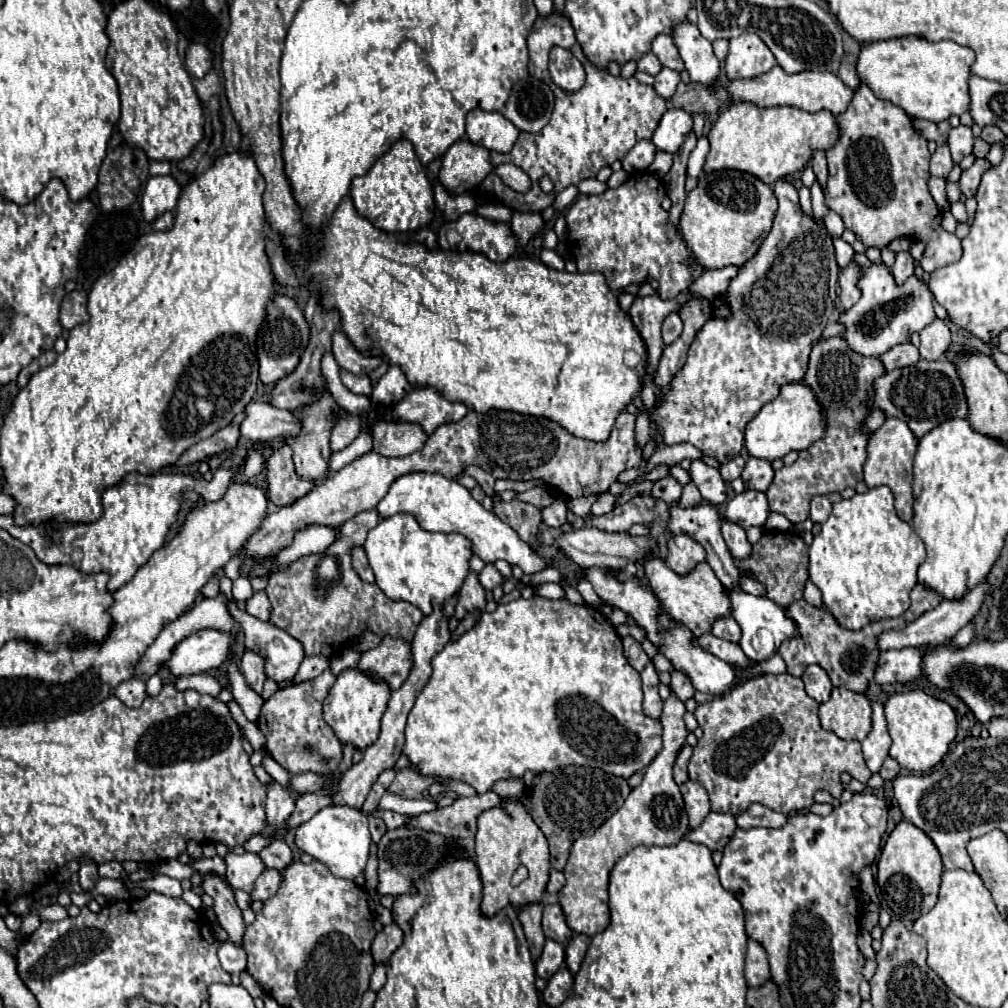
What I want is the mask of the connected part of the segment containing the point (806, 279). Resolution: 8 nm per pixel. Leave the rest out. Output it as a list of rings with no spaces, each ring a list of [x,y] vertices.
[[[784,179],[776,181],[774,193],[778,197],[778,211],[768,237],[758,253],[740,267],[734,279],[730,279],[728,289],[722,293],[724,301],[730,305],[730,317],[708,317],[688,349],[684,367],[672,377],[670,391],[656,401],[652,413],[656,433],[666,445],[692,443],[704,455],[710,455],[720,463],[728,463],[740,453],[744,445],[744,427],[750,417],[754,417],[764,403],[776,399],[782,385],[804,379],[812,343],[820,339],[828,317],[836,309],[840,267],[828,231],[820,227],[814,217],[802,213],[798,191],[792,183]]]

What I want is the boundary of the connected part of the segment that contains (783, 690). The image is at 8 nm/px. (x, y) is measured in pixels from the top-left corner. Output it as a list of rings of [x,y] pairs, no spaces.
[[[788,673],[754,677],[732,689],[728,695],[714,697],[712,701],[698,705],[694,715],[704,731],[704,737],[698,739],[698,745],[694,747],[688,763],[688,773],[690,779],[698,781],[708,791],[712,811],[716,813],[730,813],[738,817],[752,803],[762,803],[778,813],[788,815],[796,809],[810,807],[818,789],[830,791],[832,797],[840,799],[842,773],[850,773],[862,783],[866,783],[872,775],[862,759],[860,743],[844,741],[834,733],[822,729],[818,719],[818,703],[806,695],[802,679]]]

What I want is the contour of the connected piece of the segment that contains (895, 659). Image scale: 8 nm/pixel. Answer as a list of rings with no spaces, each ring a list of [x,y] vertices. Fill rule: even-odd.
[[[890,649],[880,653],[880,661],[876,665],[874,681],[880,685],[886,683],[906,683],[922,677],[922,653],[920,649]]]

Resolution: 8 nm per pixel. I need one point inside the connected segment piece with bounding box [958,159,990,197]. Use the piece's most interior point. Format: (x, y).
(970, 179)

